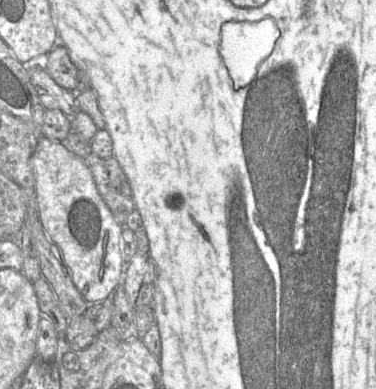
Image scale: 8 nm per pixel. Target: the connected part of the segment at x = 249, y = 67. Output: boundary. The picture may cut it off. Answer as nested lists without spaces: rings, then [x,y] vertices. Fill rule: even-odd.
[[[271,18],[257,22],[226,22],[223,24],[220,54],[234,89],[247,86],[255,78],[259,65],[271,54],[279,36],[280,30]]]

